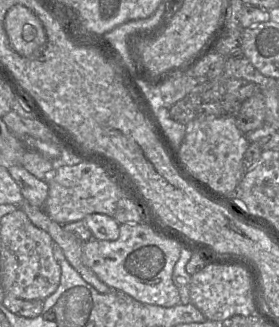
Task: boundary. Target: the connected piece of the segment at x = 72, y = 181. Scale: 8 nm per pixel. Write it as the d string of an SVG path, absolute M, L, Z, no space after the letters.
M74 163L54 169L47 177L48 196L42 207L49 218L60 225L84 220L90 214L114 215L121 198L117 186L96 164Z

